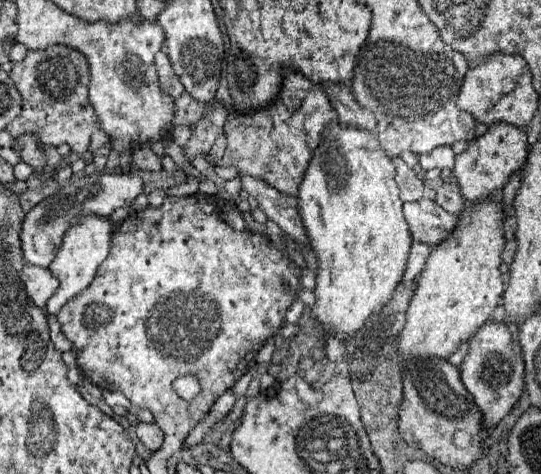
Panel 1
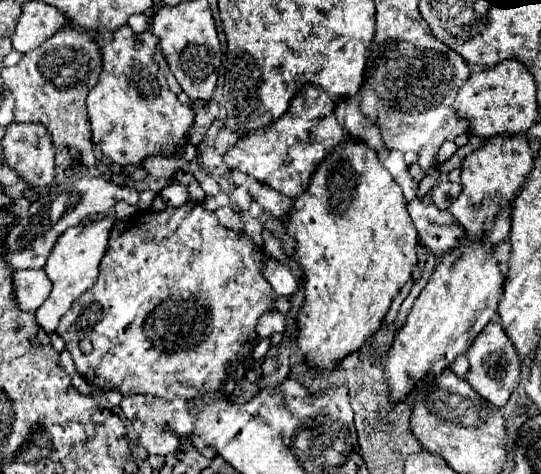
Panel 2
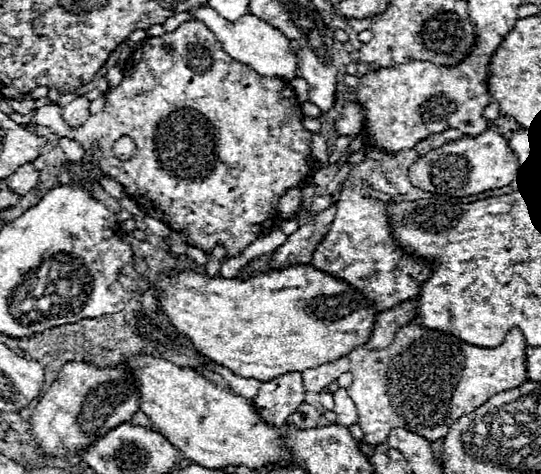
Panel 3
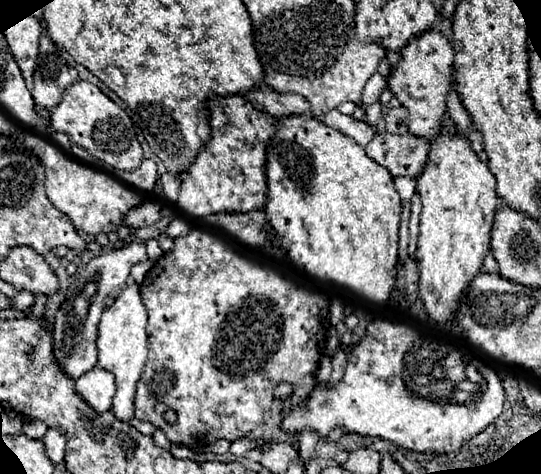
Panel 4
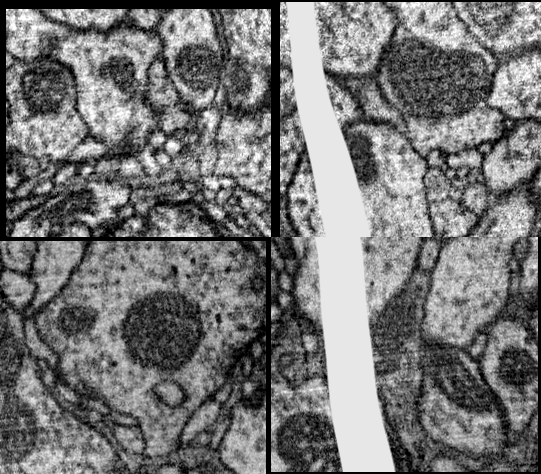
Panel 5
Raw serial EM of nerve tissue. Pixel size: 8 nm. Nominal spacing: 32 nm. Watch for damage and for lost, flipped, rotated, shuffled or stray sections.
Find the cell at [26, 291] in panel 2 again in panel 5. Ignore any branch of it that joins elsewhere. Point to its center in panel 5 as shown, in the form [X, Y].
[17, 289]

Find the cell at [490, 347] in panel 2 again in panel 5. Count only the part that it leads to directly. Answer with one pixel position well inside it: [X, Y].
[513, 367]

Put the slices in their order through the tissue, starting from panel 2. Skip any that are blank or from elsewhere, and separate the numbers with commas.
2, 4, 3, 1, 5

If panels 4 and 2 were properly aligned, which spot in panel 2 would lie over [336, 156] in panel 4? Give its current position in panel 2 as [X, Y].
[377, 194]

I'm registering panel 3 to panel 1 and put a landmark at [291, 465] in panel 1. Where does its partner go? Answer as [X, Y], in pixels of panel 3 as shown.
[42, 249]

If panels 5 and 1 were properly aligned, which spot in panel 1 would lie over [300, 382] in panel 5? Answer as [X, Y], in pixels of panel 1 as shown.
[322, 383]

